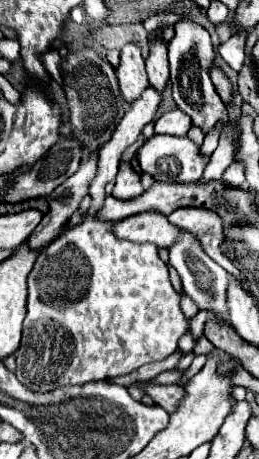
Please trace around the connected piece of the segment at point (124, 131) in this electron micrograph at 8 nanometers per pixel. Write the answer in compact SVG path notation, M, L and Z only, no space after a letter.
M147 88L139 100L135 100L129 108L129 112L123 116L121 124L117 126L117 132L101 148L99 162L97 162L97 174L89 182L89 196L91 196L91 208L87 210L81 224L67 230L47 246L35 260L33 270L27 276L29 286L29 300L27 300L27 318L23 322L23 340L17 356L17 378L35 392L51 392L53 388L65 386L65 384L87 384L95 380L107 380L115 376L129 374L143 364L163 360L169 354L175 352L177 340L183 334L191 334L193 340L199 340L203 336L203 326L209 319L209 312L199 311L193 320L187 320L179 308L179 294L173 290L169 282L167 264L159 258L157 246L153 244L133 244L129 240L119 240L113 236L113 226L109 222L103 222L97 218L99 208L105 200L105 186L107 182L115 180L119 170L121 154L127 146L131 146L143 126L153 120L157 108L159 108L161 96Z

